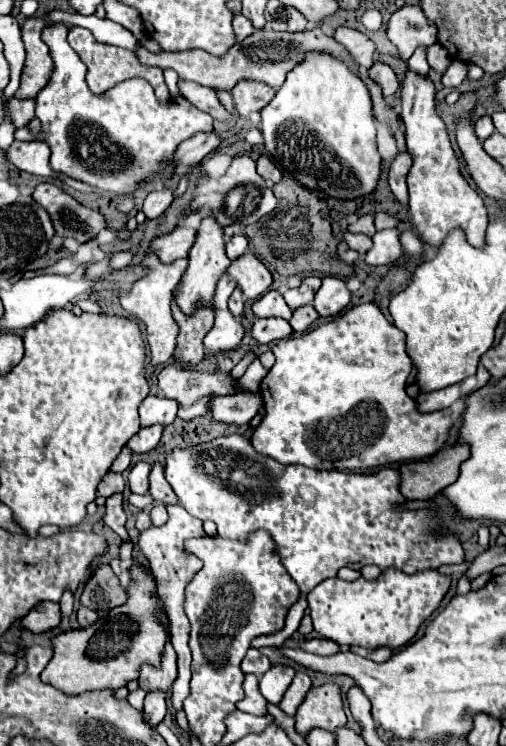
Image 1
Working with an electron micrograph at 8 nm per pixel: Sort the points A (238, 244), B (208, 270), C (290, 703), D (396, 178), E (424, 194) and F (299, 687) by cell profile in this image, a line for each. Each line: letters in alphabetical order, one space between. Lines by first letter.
A
B
C F
D
E

